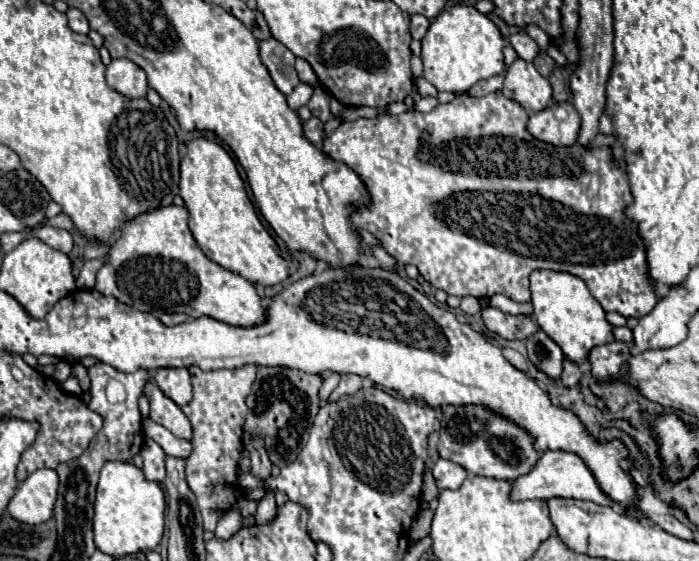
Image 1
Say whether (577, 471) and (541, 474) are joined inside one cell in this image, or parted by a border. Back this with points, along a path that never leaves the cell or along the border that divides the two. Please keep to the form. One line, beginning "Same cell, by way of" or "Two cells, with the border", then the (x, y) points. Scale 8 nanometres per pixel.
Same cell, by way of (559, 477)

